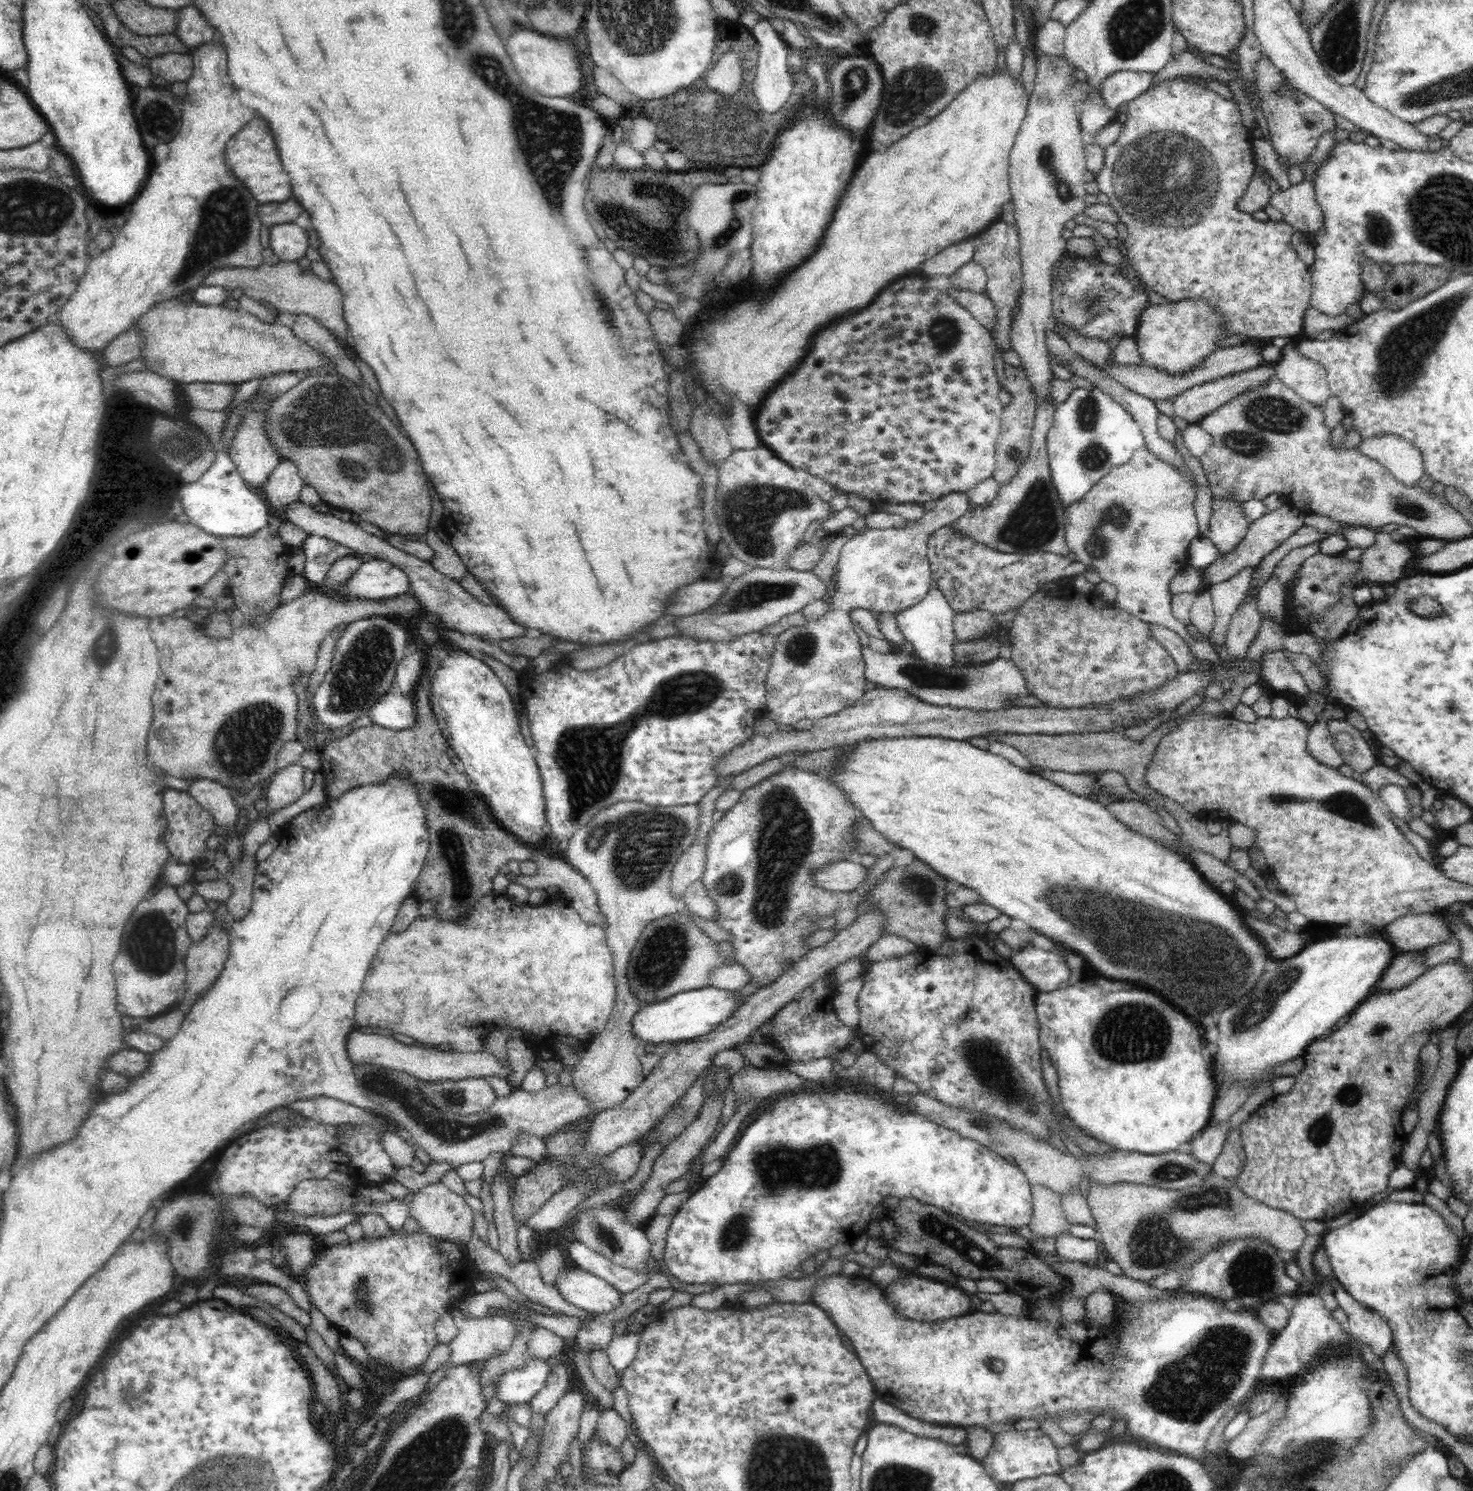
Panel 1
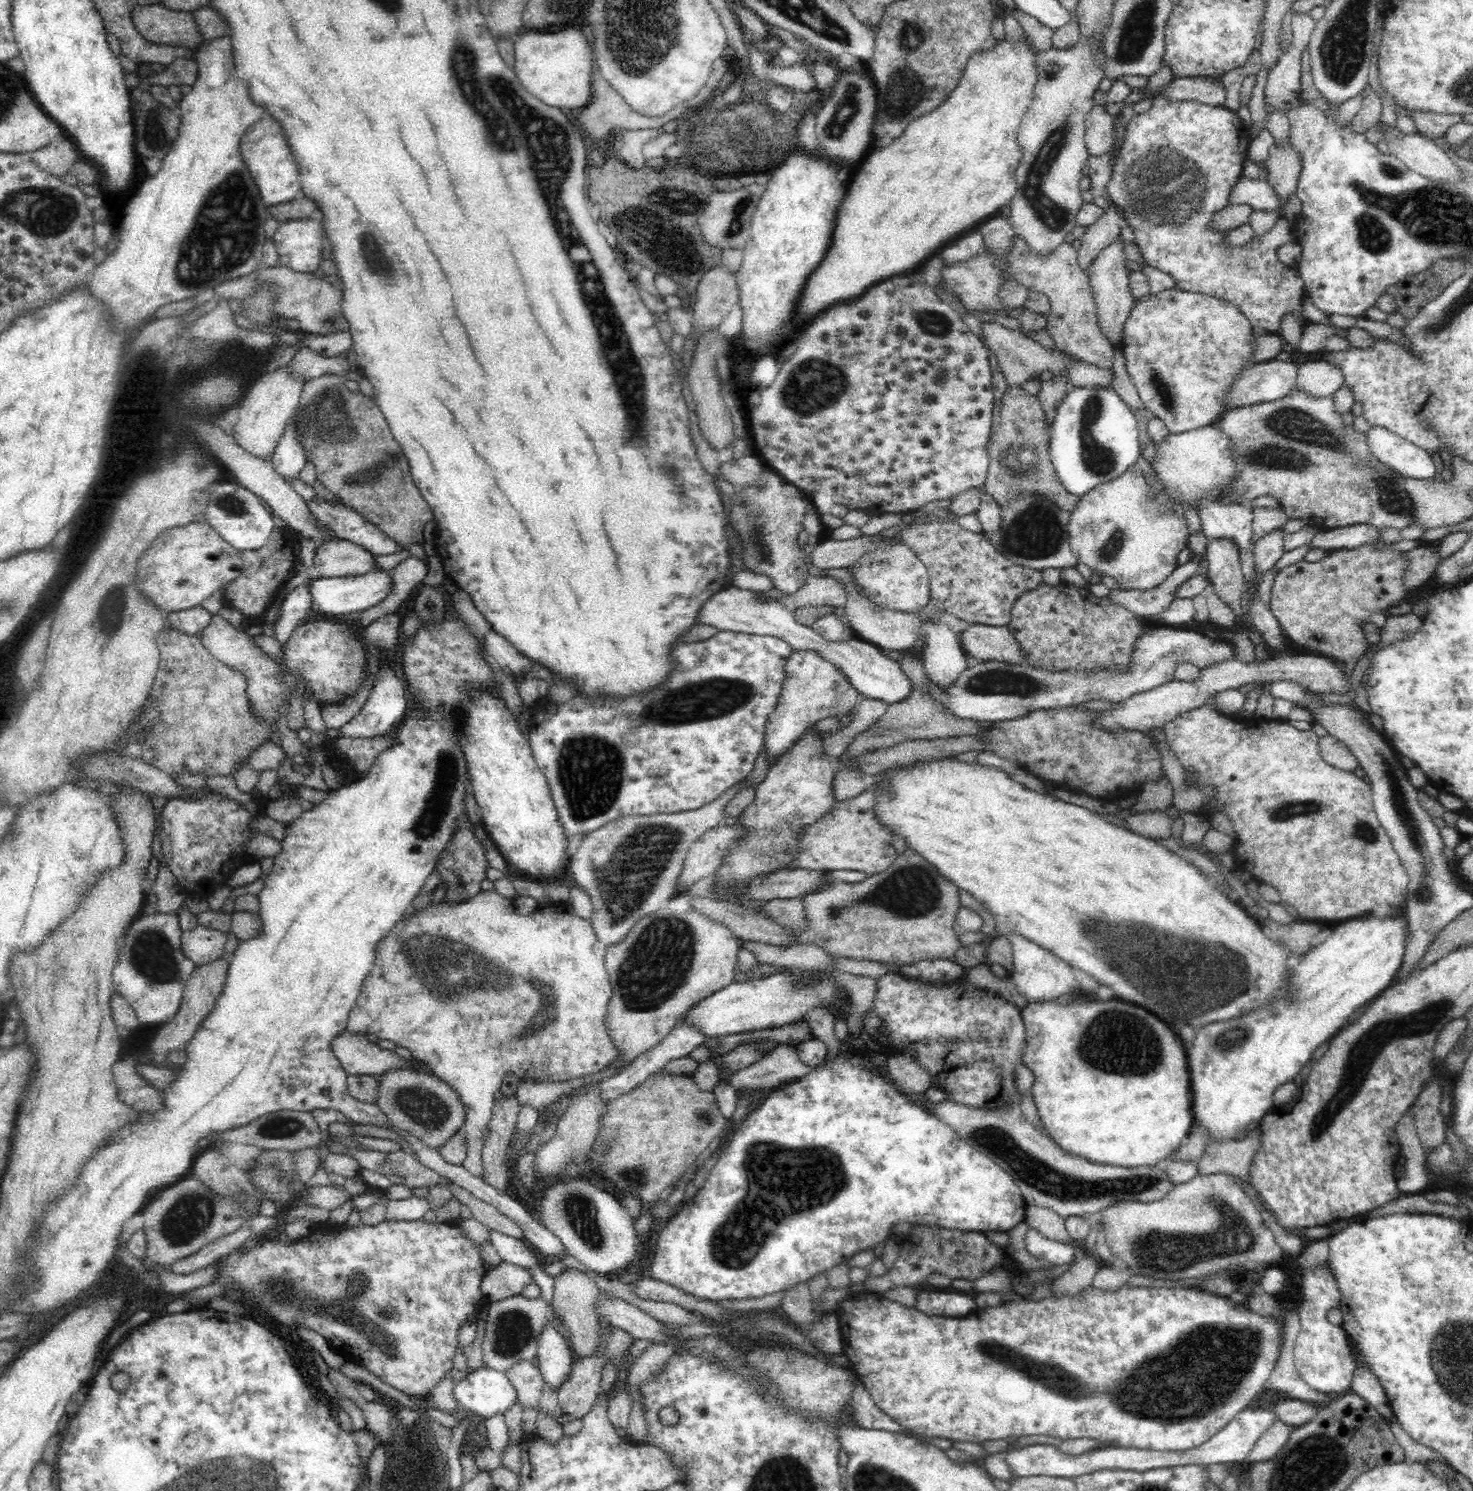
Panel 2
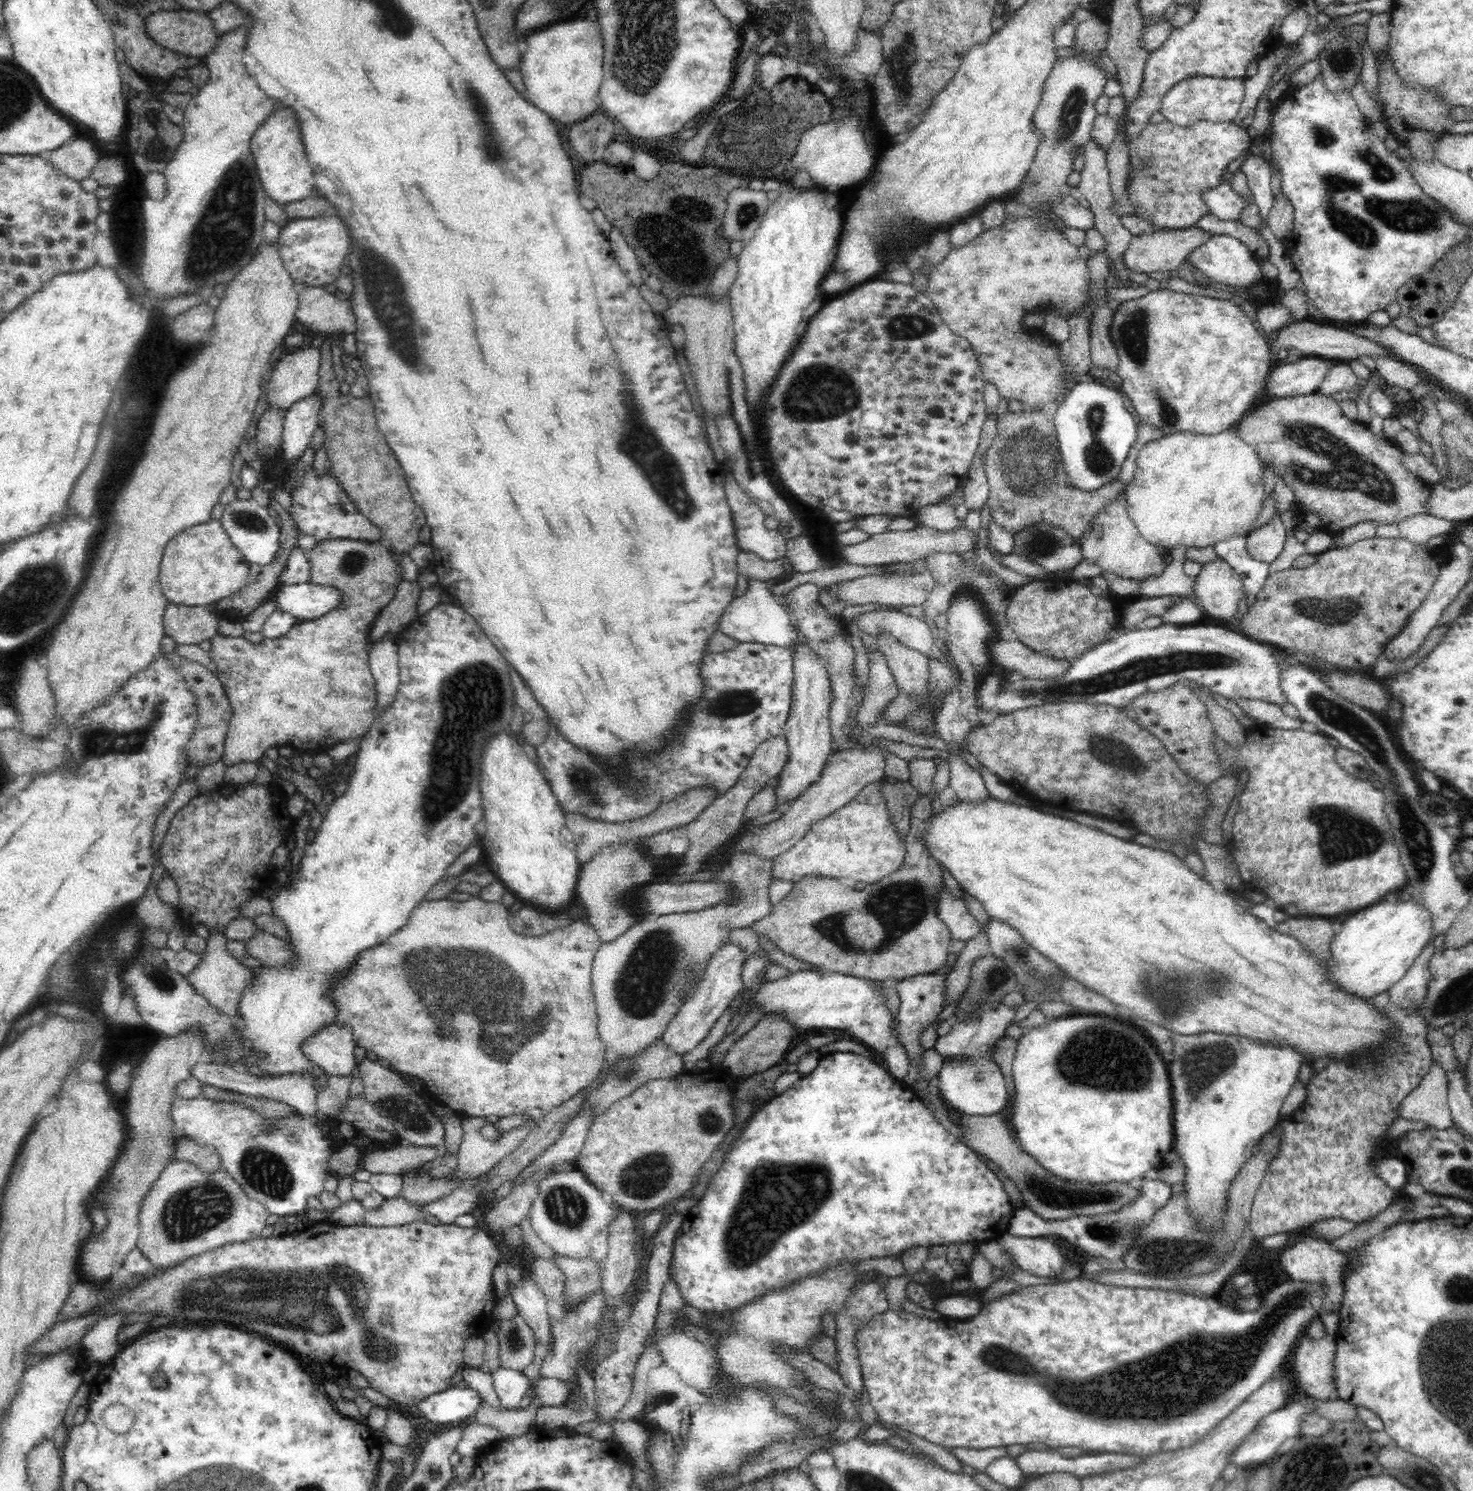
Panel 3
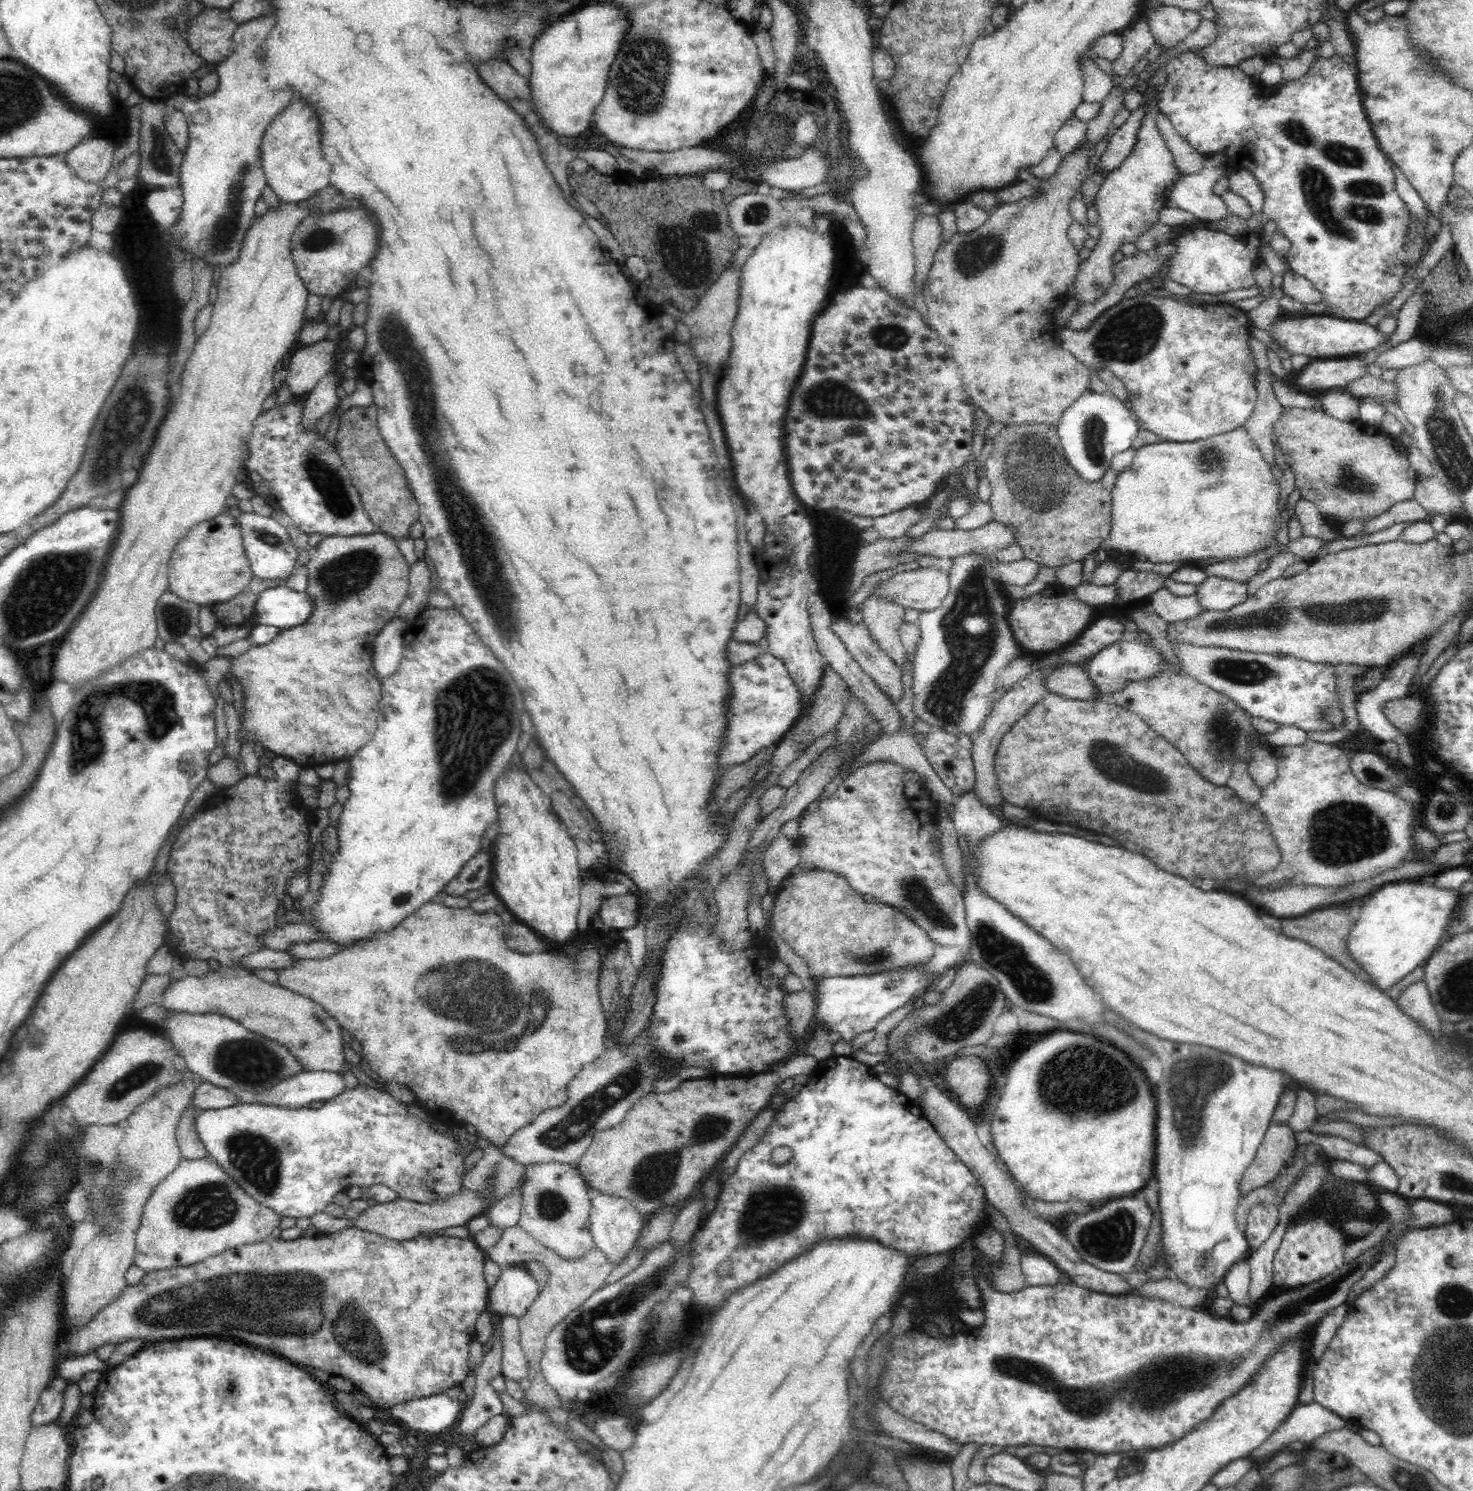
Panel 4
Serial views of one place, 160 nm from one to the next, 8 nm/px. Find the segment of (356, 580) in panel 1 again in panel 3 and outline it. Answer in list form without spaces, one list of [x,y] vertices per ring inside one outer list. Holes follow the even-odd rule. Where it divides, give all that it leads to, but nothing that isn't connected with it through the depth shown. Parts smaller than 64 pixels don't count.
[[[315,583],[280,586],[272,597],[274,611],[288,613],[299,622],[311,621],[335,609],[342,601],[342,591]]]

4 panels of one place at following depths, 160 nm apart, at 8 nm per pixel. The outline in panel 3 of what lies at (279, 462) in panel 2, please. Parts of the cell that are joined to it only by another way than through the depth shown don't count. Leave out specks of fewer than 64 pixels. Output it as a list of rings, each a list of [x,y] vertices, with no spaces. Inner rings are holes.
[[[316,391],[310,396],[295,402],[285,412],[284,434],[281,441],[284,459],[295,460],[303,456],[311,443],[314,431],[320,424],[321,397]]]

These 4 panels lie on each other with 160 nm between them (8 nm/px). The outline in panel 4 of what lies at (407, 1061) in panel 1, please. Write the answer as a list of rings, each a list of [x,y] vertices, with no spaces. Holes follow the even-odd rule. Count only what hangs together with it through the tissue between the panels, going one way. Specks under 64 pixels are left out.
[[[244,967],[220,968],[216,972],[210,970],[210,974],[204,978],[186,976],[184,980],[171,982],[162,992],[160,1005],[173,1011],[221,1014],[231,1018],[246,1030],[282,1044],[308,1071],[338,1073],[345,1062],[339,1022],[327,1010],[320,1009],[304,995],[250,976]]]

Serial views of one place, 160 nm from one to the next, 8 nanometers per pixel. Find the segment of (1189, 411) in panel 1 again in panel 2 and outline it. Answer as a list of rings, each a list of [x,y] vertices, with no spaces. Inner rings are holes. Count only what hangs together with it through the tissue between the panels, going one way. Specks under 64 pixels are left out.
[[[1273,359],[1242,371],[1225,396],[1227,406],[1234,409],[1284,398],[1298,389],[1297,366],[1296,359],[1287,362]]]

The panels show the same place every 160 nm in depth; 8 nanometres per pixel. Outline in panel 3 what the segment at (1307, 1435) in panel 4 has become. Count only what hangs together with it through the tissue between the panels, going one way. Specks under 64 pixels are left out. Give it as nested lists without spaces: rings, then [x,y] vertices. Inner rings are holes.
[[[1314,1398],[1306,1401],[1295,1401],[1286,1404],[1286,1406],[1278,1412],[1268,1414],[1243,1440],[1244,1442],[1234,1450],[1234,1454],[1230,1456],[1230,1462],[1238,1465],[1240,1468],[1244,1468],[1249,1464],[1256,1464],[1256,1462],[1262,1464],[1272,1462],[1272,1460],[1278,1456],[1277,1451],[1287,1438],[1302,1436],[1301,1425],[1302,1422],[1304,1422],[1304,1418],[1308,1418],[1308,1416],[1318,1416],[1318,1402],[1320,1401],[1314,1400]]]

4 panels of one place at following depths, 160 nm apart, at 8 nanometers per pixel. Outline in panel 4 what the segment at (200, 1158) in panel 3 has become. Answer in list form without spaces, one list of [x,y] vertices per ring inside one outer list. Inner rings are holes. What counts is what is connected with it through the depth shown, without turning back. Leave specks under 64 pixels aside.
[[[192,1100],[188,1104],[188,1108],[180,1114],[179,1125],[176,1126],[176,1142],[180,1149],[180,1156],[186,1160],[200,1159],[208,1156],[194,1124],[196,1110],[199,1109],[193,1106]]]

